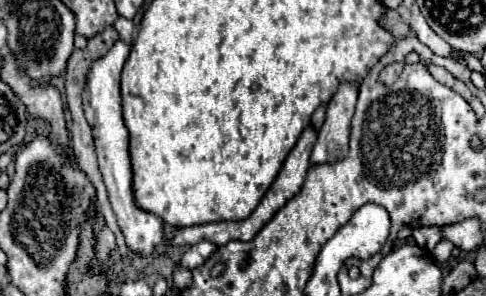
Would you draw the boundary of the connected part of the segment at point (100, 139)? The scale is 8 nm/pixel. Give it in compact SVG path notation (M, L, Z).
M118 39L114 43L114 47L110 47L110 51L102 57L96 59L88 71L88 81L82 93L82 103L84 103L84 115L86 121L92 127L92 135L94 135L94 145L96 145L96 153L98 153L98 163L100 163L100 171L104 177L104 185L108 189L108 197L112 203L112 209L118 217L118 225L126 237L126 245L130 247L130 251L134 251L136 255L142 257L152 257L152 253L156 251L158 245L166 243L166 231L164 231L164 223L148 213L142 211L140 207L136 207L134 197L132 197L132 171L130 171L130 155L128 155L128 131L124 127L122 121L122 107L120 107L120 73L122 73L122 65L128 59L130 53L130 43Z

